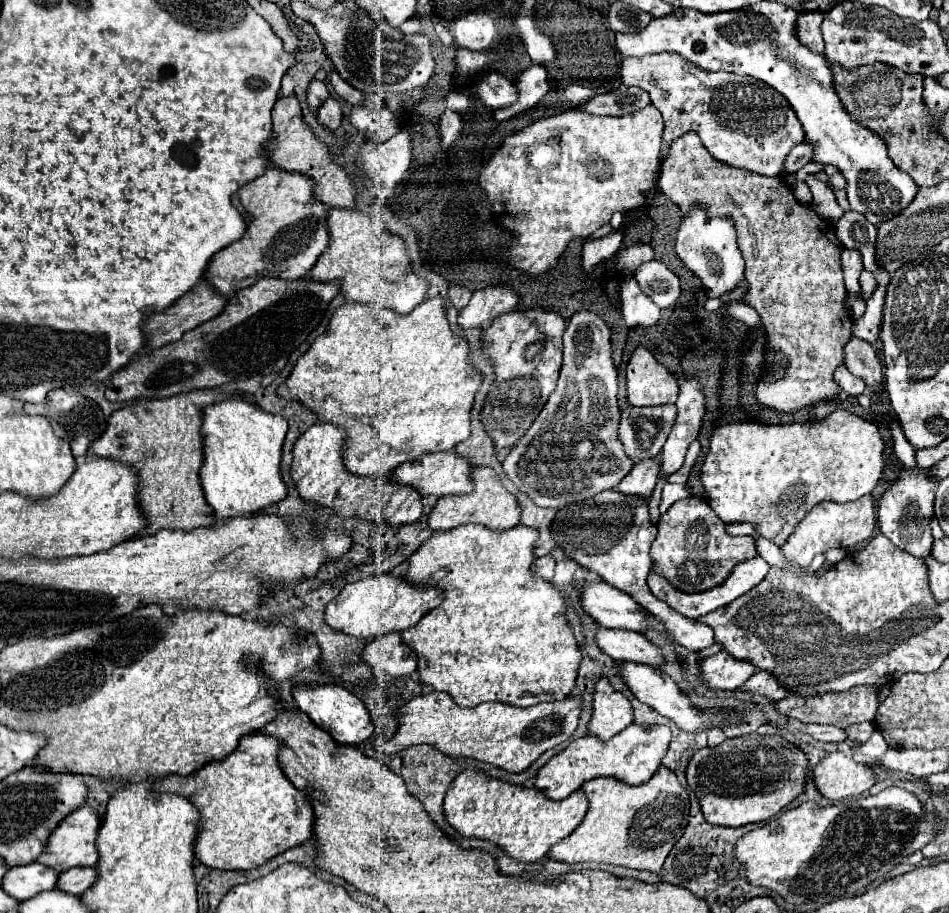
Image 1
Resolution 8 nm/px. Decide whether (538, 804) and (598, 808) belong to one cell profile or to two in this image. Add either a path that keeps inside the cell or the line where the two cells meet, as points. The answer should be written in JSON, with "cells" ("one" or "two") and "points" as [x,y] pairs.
{"cells":"two","points":[[546,857],[547,852],[557,842],[567,838],[571,832],[574,832],[575,828],[585,818],[589,801],[581,789]]}

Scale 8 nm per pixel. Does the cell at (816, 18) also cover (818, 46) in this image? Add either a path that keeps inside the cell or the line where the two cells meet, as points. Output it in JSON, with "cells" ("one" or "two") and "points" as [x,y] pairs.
{"cells":"one","points":[[817,45]]}

